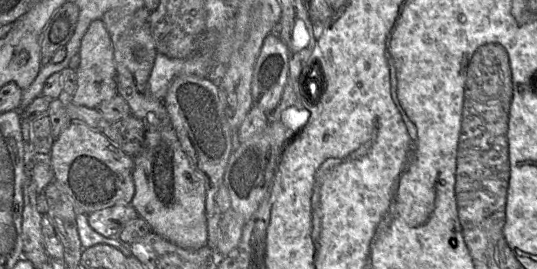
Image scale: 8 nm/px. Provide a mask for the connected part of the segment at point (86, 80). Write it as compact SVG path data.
M96 19L90 23L82 38L78 54L80 56L80 63L75 70L77 88L72 95L72 101L79 106L97 108L101 102L117 95L113 44L102 20Z

